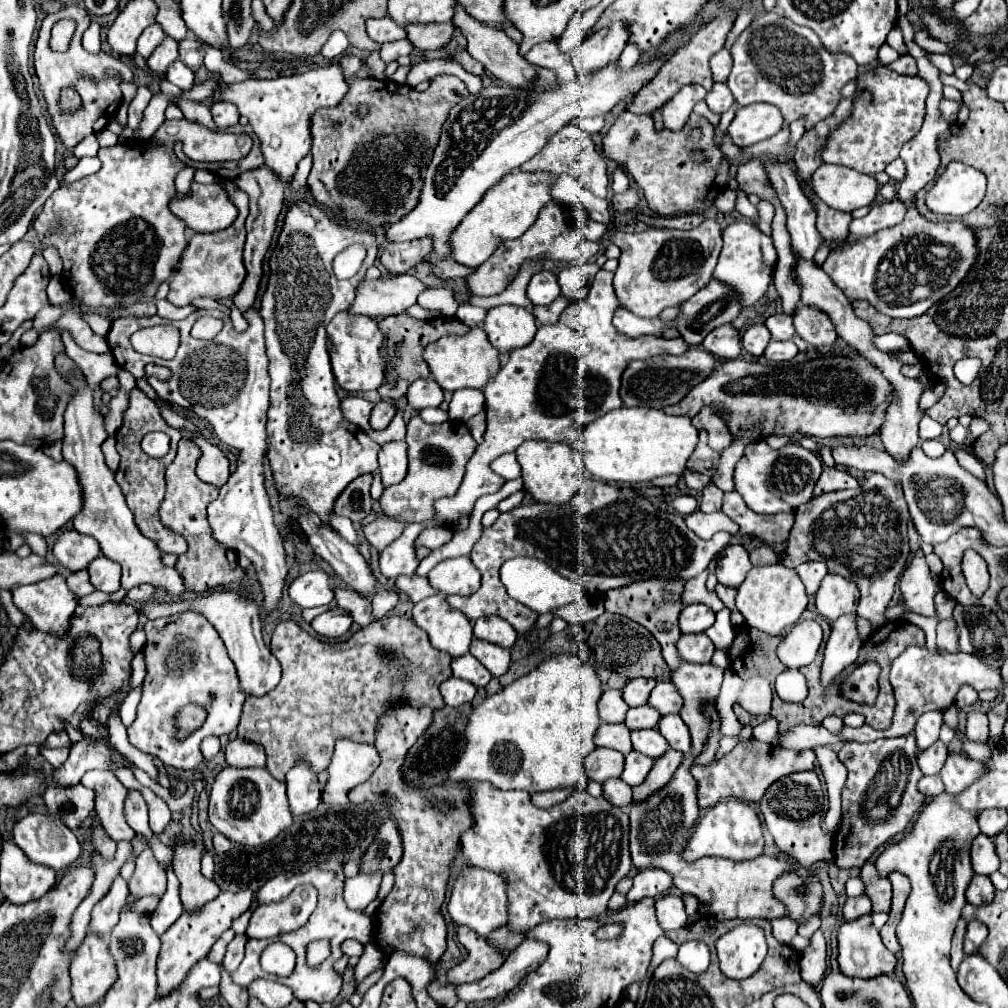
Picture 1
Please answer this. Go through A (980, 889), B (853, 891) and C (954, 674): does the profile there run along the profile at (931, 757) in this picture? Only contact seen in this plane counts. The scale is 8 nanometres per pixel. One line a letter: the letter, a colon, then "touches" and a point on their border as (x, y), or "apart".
A: apart
B: apart
C: apart

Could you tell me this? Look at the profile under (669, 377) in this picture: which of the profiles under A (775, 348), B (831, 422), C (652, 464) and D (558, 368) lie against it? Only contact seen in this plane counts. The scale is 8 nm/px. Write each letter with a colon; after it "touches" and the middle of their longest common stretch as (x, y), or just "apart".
A: apart
B: touches (691, 388)
C: touches (644, 406)
D: touches (643, 359)

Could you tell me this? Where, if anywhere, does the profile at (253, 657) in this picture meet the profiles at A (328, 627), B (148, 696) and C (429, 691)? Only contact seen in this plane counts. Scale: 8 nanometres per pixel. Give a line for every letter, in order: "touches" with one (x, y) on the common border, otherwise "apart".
A: apart
B: touches (218, 635)
C: touches (274, 684)

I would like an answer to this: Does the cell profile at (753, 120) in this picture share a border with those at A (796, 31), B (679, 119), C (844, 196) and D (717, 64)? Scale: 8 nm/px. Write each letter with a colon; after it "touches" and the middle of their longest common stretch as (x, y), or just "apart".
A: touches (766, 103)
B: apart
C: apart
D: apart

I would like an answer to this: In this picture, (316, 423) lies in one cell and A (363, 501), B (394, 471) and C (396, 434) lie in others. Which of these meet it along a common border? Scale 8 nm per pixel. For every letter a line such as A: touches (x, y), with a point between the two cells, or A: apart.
A: touches (346, 486)
B: touches (377, 458)
C: touches (373, 439)

